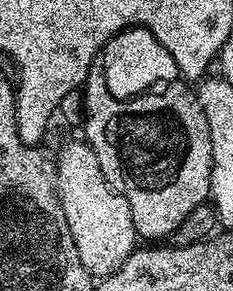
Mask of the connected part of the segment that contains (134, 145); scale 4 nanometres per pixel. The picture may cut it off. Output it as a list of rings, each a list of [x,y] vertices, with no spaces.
[[[96,63],[87,73],[87,84],[81,96],[87,108],[82,136],[97,155],[97,163],[101,163],[107,182],[129,203],[129,215],[133,215],[136,234],[140,238],[148,237],[151,243],[170,238],[171,233],[181,227],[185,215],[211,196],[213,143],[198,92],[190,84],[171,83],[158,91],[148,91],[142,96],[122,101],[109,93],[103,66]]]

